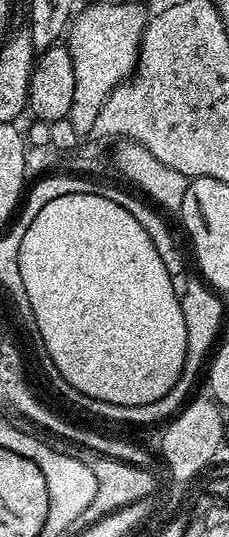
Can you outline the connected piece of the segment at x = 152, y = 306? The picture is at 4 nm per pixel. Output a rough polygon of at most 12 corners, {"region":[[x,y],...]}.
{"region":[[116,187],[24,237],[35,332],[91,397],[174,387],[190,271]]}

